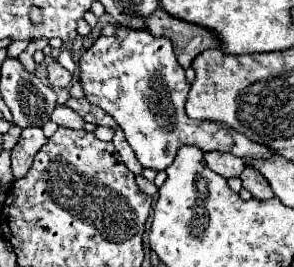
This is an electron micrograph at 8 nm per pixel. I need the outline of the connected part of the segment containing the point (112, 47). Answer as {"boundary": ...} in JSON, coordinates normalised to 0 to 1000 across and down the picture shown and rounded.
{"boundary":[[[371,90],[344,112],[323,165],[276,202],[269,262],[276,262],[269,307],[282,322],[289,367],[310,390],[350,404],[378,442],[391,442],[405,479],[418,479],[425,517],[432,517],[439,547],[452,554],[466,599],[493,629],[561,637],[595,599],[602,562],[616,547],[636,543],[667,547],[694,569],[793,569],[799,584],[827,592],[827,599],[888,599],[888,592],[908,592],[929,577],[915,554],[895,554],[888,539],[840,524],[840,509],[799,494],[793,479],[765,472],[759,457],[650,449],[629,434],[622,390],[629,390],[629,367],[643,345],[643,307],[629,292],[629,262],[609,247],[609,232],[595,217],[582,150],[568,150],[554,135],[520,135],[500,112],[446,112],[425,97]]]}

